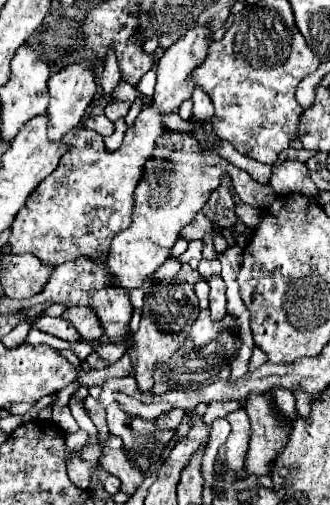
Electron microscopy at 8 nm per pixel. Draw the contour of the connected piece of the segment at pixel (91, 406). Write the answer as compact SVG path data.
M88 396L88 398L86 398L86 410L88 410L88 414L90 414L92 422L96 424L96 428L98 428L98 434L102 434L102 440L106 440L108 428L106 428L106 418L104 418L104 410L102 410L100 402L98 402L96 398Z

